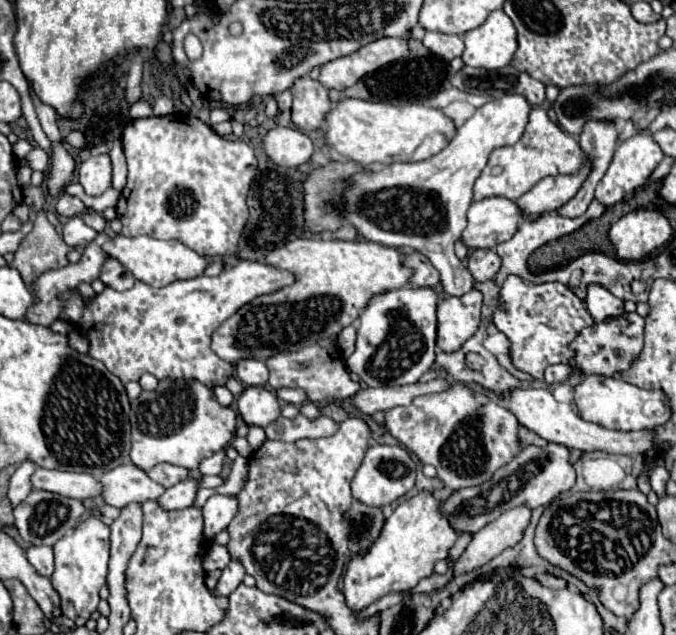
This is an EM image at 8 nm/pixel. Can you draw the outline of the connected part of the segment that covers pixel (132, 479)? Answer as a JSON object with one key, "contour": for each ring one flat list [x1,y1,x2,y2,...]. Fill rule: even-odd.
{"contour":[[120,465,110,473,104,473,100,479,102,501,112,507,126,507,130,503,144,503,158,499,164,493,164,487,154,483,142,469,136,465]]}

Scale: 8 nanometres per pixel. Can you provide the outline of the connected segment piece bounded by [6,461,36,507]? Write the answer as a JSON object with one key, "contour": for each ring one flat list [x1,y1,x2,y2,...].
{"contour":[[24,461,16,471,14,475,10,477,10,487,8,487,8,501,12,507,16,507,18,503,22,503,28,493,32,491,30,489,30,473,34,473,36,465,32,461]]}

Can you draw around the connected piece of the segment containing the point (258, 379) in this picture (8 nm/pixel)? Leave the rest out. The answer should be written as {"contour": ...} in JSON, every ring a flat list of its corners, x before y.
{"contour":[[238,361,236,377,244,385,266,385,268,383,268,367,264,361]]}

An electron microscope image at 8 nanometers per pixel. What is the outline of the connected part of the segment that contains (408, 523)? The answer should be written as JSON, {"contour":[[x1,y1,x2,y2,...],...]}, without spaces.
{"contour":[[418,493,412,499,402,501,394,513,384,521,384,527,378,535,378,539,362,553,354,553,346,573,344,573,344,597,346,597,346,605,358,613,362,609,366,609,368,605,372,605,374,601,378,601,380,597,392,593,392,591,410,591,412,587,418,585,420,579,430,577,434,573,434,563,438,559,446,559,448,557,448,549,454,545,454,541,458,539,458,533,454,533,448,525,446,519,440,517,438,513,438,505,440,501,436,501,432,497,432,493]]}

